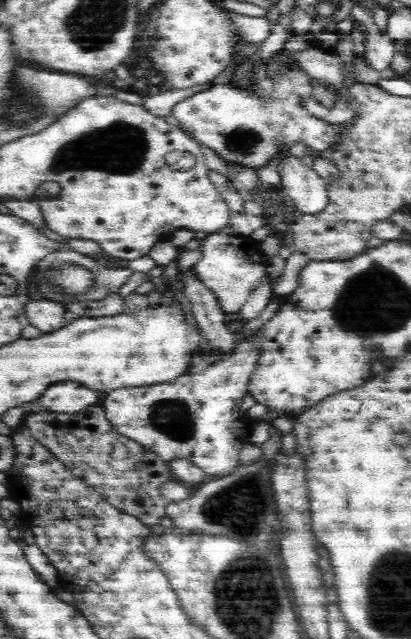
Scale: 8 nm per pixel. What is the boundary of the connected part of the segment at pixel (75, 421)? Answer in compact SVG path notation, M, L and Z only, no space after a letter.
M100 404L88 406L76 414L52 412L51 410L32 413L27 415L22 428L60 459L60 462L63 462L72 474L80 477L91 488L99 490L99 495L107 499L118 510L136 516L145 526L149 527L153 524L160 524L160 520L166 516L168 502L160 492L160 487L164 482L174 478L169 463L156 456L155 452L144 448L139 442L134 442L130 437L126 438L120 434L112 426Z

